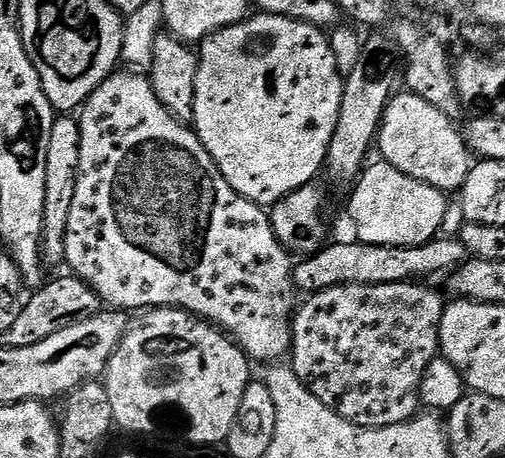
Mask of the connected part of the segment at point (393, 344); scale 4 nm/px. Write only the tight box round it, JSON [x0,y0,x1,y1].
[290,281,446,428]

